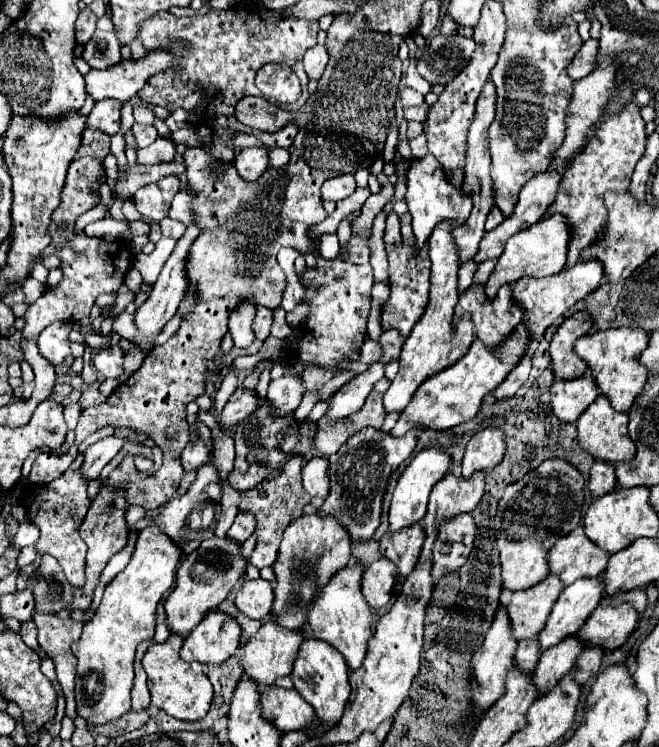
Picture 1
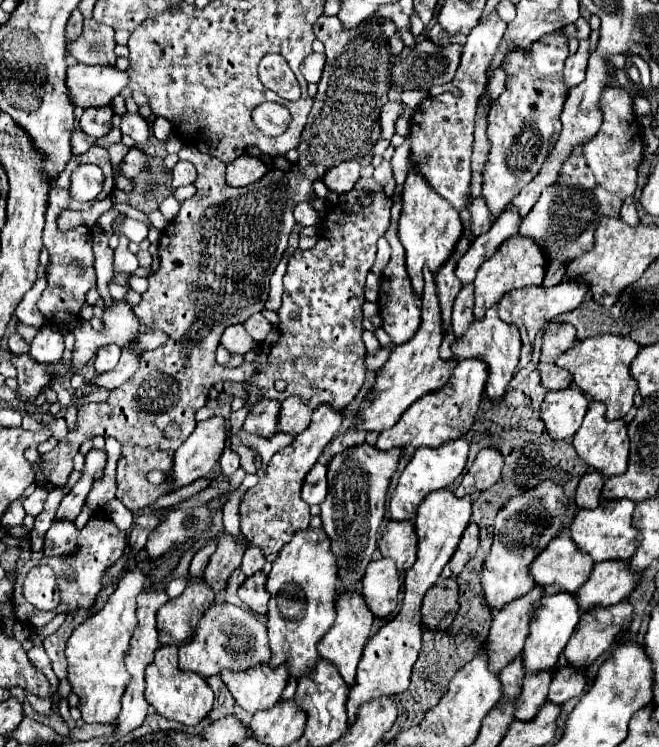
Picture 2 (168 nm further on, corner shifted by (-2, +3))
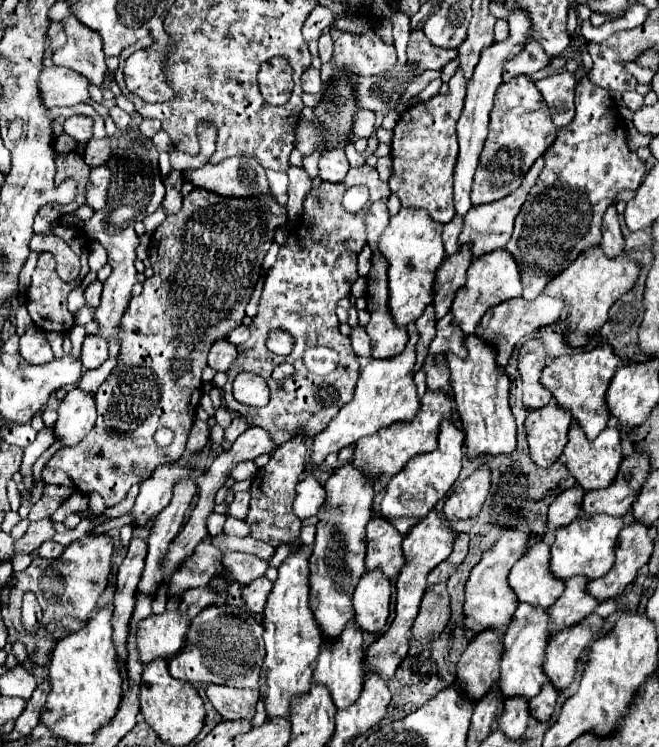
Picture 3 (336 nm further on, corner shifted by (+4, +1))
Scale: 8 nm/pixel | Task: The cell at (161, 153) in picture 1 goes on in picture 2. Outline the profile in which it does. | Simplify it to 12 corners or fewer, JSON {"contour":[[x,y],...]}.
{"contour":[[130,150],[114,170],[116,176],[132,180],[148,168],[140,150]]}

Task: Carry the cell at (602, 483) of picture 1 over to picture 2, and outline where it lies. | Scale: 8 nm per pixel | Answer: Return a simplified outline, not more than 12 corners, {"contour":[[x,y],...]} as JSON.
{"contour":[[598,472],[580,478],[578,508],[600,506],[604,478]]}

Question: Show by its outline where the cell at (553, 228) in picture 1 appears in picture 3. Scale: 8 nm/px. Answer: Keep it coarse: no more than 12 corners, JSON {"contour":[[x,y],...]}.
{"contour":[[508,250],[476,258],[452,302],[454,324],[476,332],[488,308],[522,296]]}

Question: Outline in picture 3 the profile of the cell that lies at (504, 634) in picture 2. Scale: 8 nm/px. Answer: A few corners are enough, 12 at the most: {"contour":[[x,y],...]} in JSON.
{"contour":[[484,630],[458,662],[458,682],[482,698],[500,678],[504,634]]}

